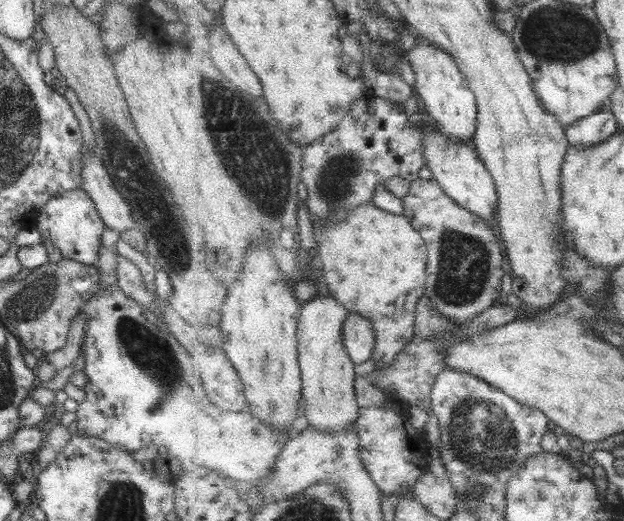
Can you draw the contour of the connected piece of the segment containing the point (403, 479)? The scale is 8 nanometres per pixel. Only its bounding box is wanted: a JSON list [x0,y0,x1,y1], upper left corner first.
[356,407,430,496]

